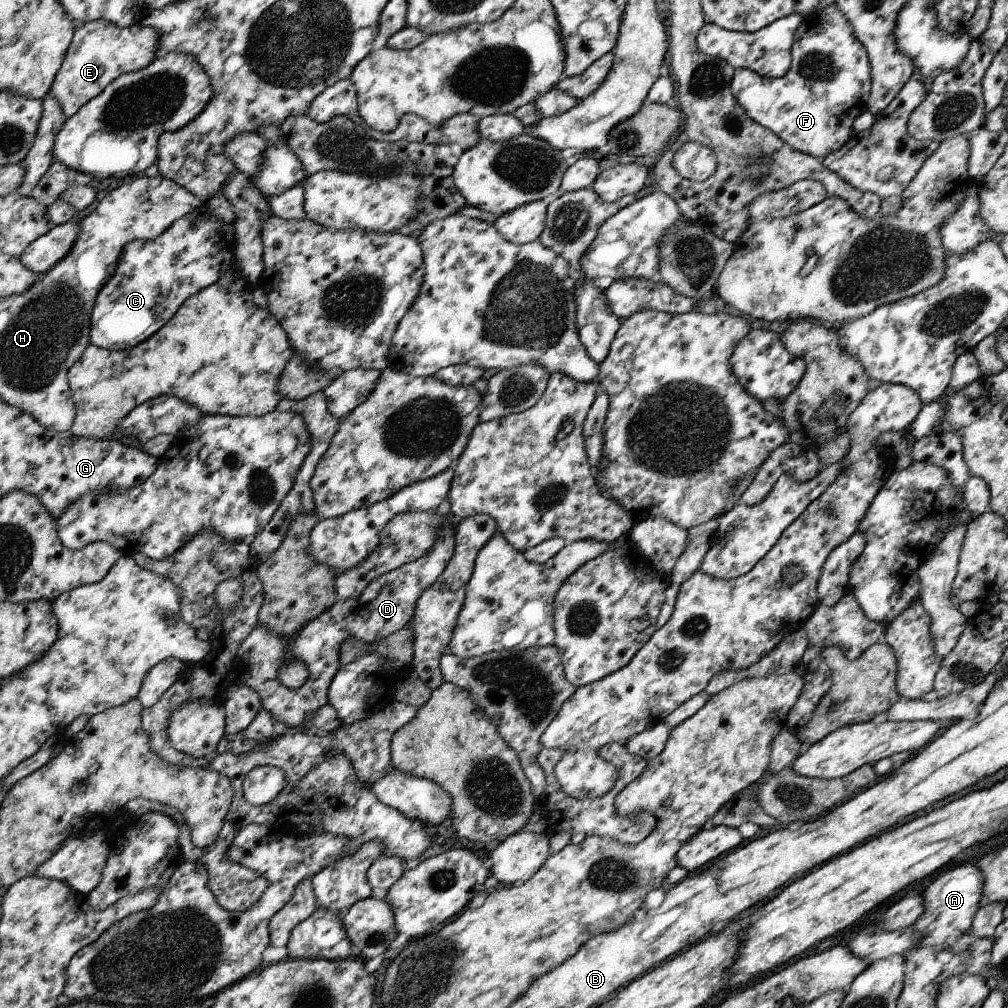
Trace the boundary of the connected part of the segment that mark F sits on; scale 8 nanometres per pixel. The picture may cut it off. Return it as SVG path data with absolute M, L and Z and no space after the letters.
M836 3L805 17L792 48L792 66L780 79L761 77L753 70L738 67L733 72L732 91L737 101L764 128L775 132L792 148L824 160L852 138L856 116L868 108L871 91L871 64L864 45L855 37L853 25Z

